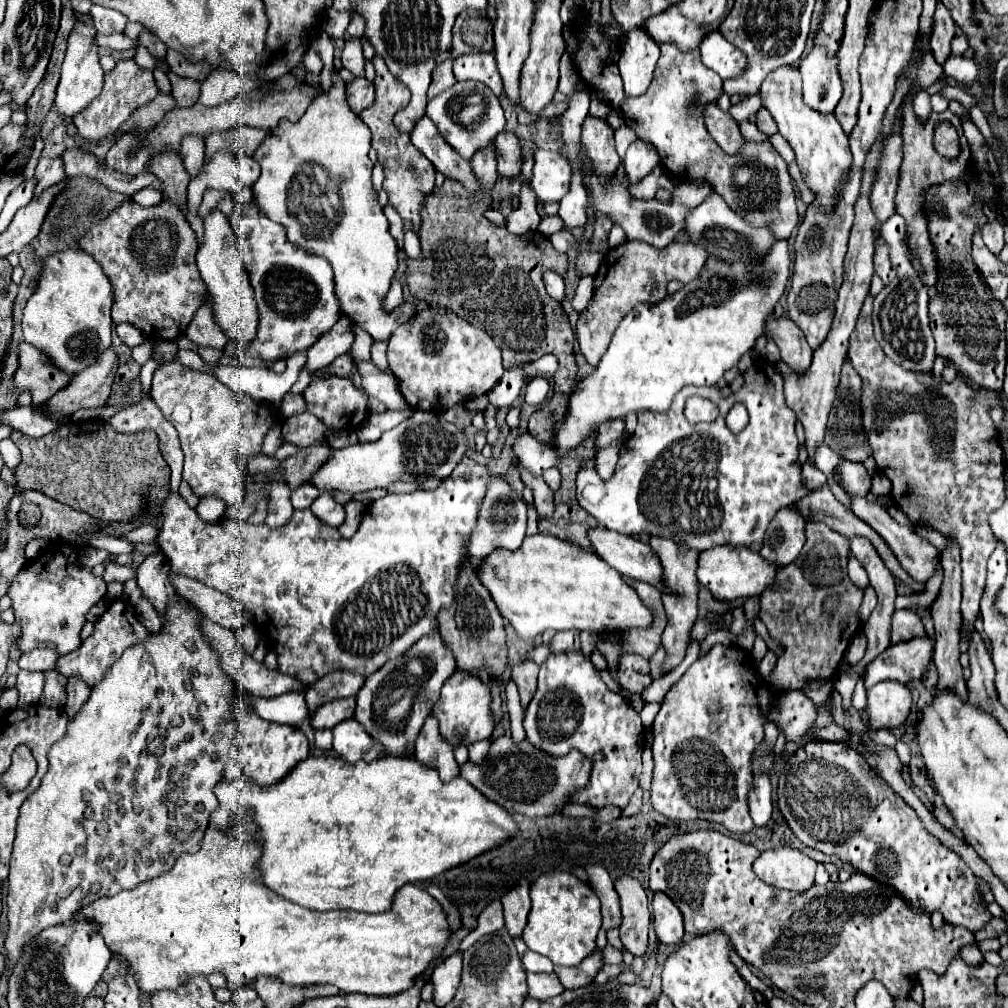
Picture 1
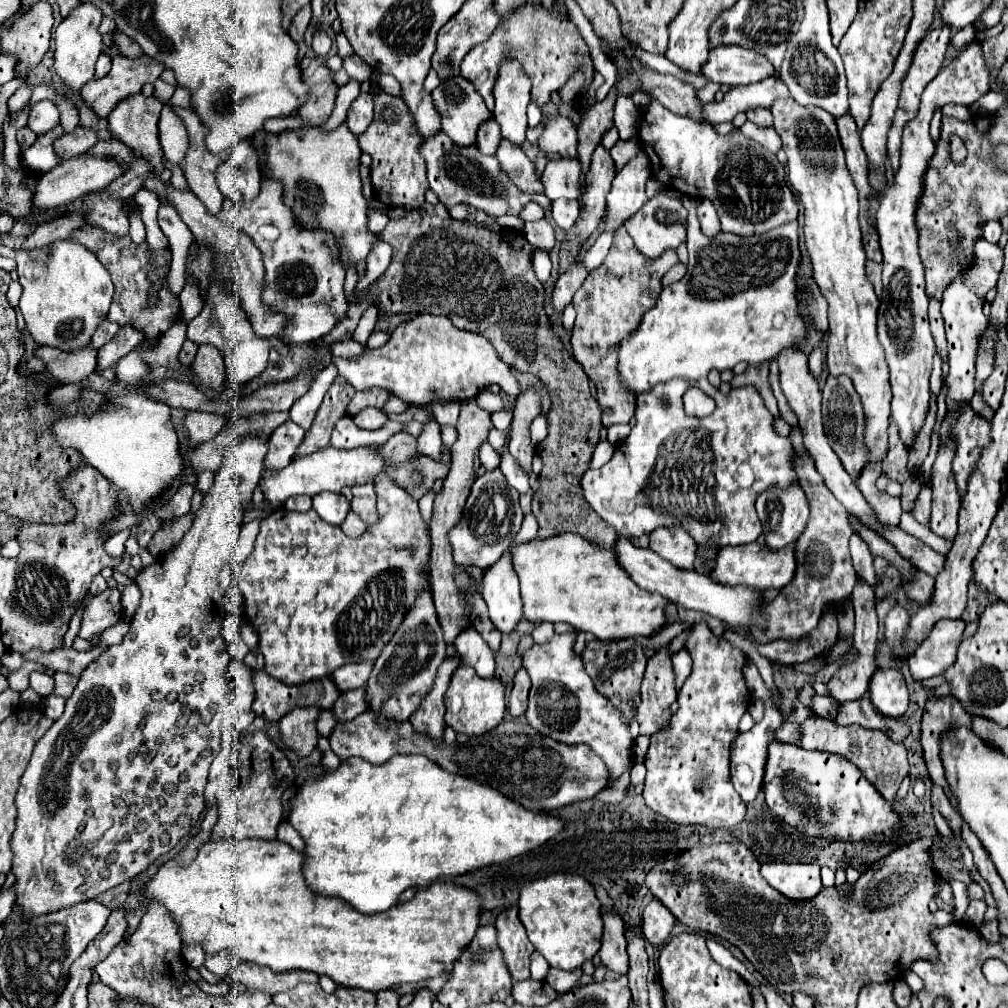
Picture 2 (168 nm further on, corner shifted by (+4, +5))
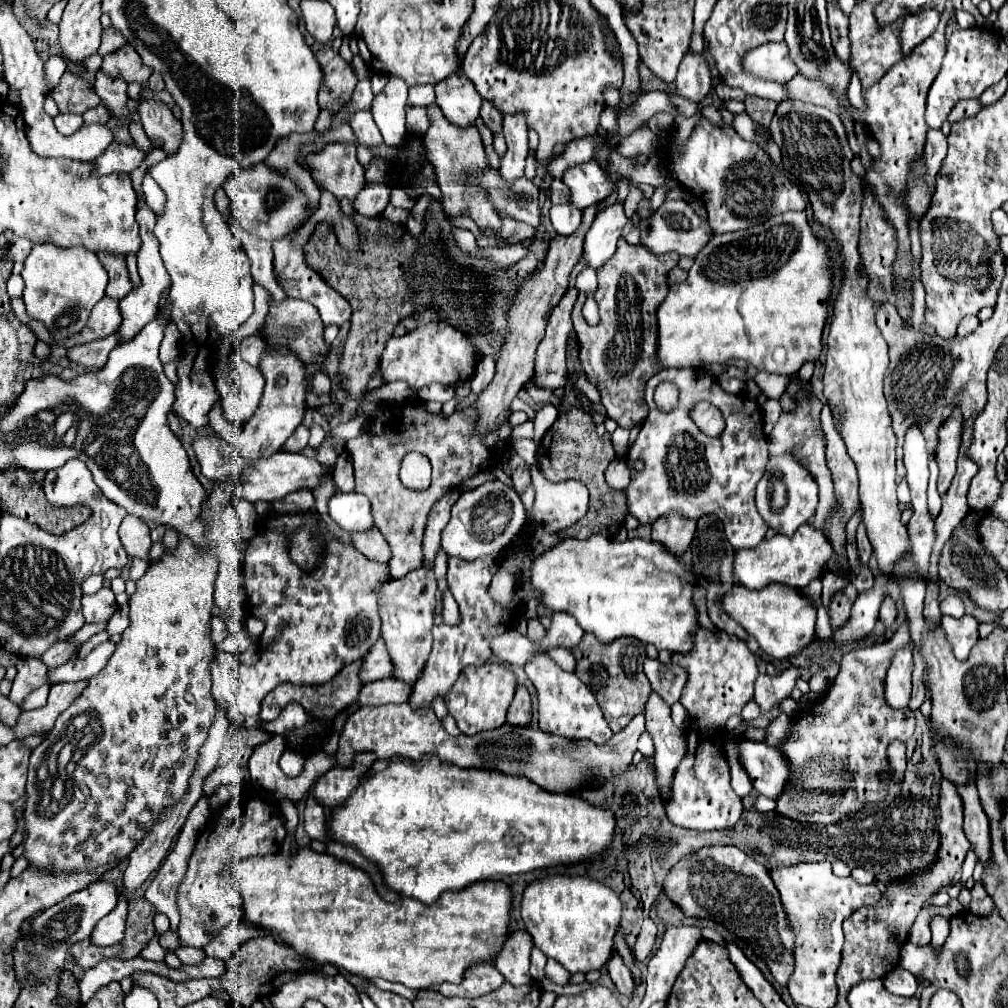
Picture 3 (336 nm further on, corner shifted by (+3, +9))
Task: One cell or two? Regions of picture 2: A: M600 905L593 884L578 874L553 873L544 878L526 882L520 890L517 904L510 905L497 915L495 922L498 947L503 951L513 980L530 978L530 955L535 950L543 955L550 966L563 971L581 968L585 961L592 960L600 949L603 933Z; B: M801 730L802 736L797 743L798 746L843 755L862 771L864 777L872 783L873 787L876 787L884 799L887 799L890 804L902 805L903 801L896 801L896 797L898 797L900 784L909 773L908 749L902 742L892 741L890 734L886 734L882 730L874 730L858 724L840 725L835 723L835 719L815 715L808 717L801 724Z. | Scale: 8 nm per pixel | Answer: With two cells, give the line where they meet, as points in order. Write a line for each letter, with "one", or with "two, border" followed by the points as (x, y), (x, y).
A: two, border (517, 904), (517, 915), (534, 950)
B: one

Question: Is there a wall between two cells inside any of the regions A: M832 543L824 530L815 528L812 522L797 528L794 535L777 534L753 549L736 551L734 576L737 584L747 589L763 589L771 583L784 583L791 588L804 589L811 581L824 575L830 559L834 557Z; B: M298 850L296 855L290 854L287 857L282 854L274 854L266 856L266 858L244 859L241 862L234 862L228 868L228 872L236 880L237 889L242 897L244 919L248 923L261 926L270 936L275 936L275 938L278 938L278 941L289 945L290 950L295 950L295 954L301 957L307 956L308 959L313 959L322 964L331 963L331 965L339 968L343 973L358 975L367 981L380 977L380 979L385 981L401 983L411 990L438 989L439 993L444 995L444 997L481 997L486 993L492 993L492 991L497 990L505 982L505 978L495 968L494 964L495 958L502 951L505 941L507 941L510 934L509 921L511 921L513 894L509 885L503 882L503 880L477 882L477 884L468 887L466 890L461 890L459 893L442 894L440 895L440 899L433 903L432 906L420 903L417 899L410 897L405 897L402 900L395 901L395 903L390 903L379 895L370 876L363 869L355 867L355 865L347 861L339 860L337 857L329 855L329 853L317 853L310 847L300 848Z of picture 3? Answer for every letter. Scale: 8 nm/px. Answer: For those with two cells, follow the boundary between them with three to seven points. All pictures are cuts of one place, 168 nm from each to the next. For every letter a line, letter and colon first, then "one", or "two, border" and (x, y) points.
A: one
B: two, border (493, 962), (479, 962), (471, 966), (464, 973), (460, 982), (443, 982), (436, 988)

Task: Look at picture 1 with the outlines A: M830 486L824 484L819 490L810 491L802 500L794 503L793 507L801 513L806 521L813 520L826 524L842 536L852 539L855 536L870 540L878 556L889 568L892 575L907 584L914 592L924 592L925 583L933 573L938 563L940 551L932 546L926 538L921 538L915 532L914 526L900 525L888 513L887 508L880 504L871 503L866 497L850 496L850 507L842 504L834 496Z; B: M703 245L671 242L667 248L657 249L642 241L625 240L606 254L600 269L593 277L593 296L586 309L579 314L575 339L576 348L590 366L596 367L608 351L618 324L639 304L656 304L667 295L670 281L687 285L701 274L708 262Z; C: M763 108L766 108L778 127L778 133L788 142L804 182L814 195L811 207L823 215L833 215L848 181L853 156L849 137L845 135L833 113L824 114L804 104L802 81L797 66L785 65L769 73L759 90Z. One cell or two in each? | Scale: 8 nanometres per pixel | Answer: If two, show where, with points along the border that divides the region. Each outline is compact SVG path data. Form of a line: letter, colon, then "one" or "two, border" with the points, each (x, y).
A: two, border (849, 508), (883, 540), (899, 564), (914, 579), (924, 583)
B: one
C: one

